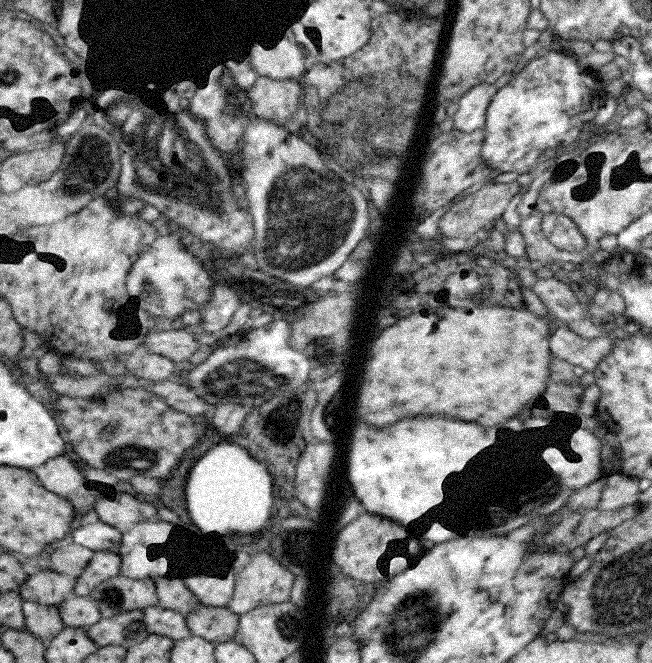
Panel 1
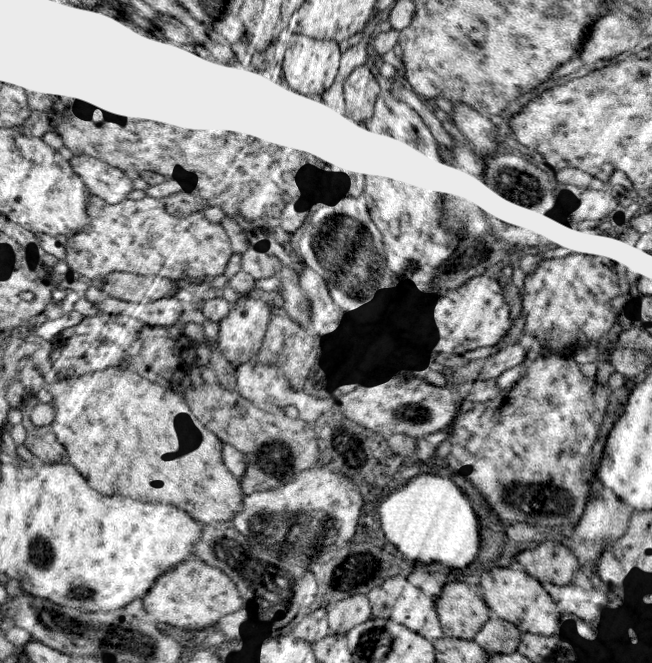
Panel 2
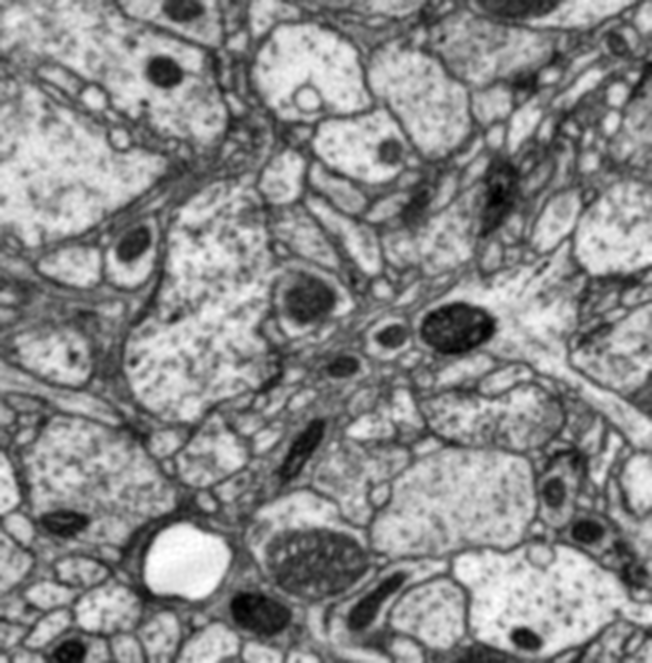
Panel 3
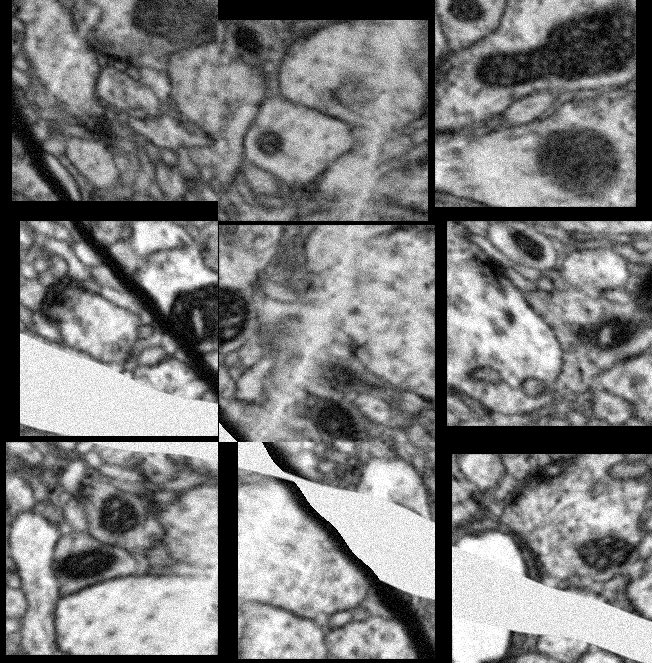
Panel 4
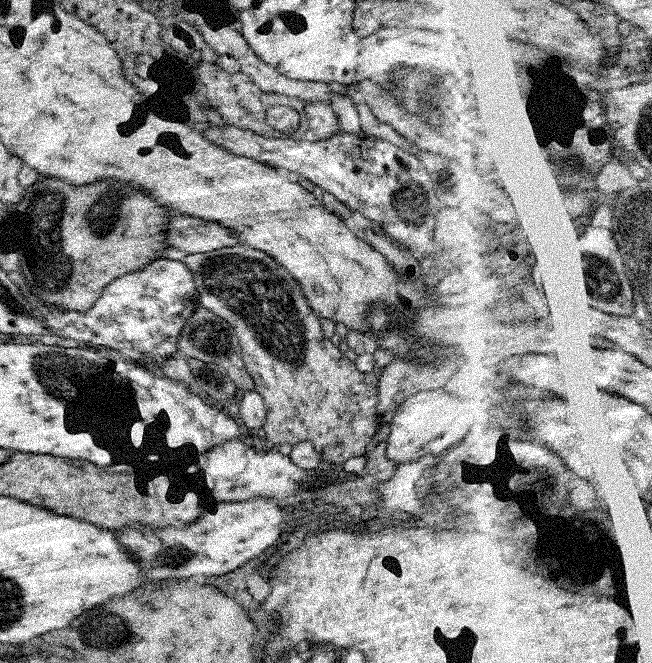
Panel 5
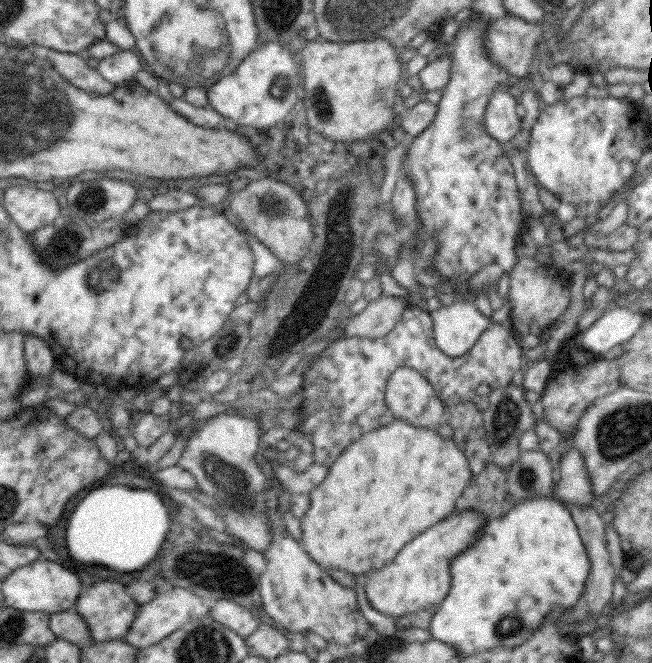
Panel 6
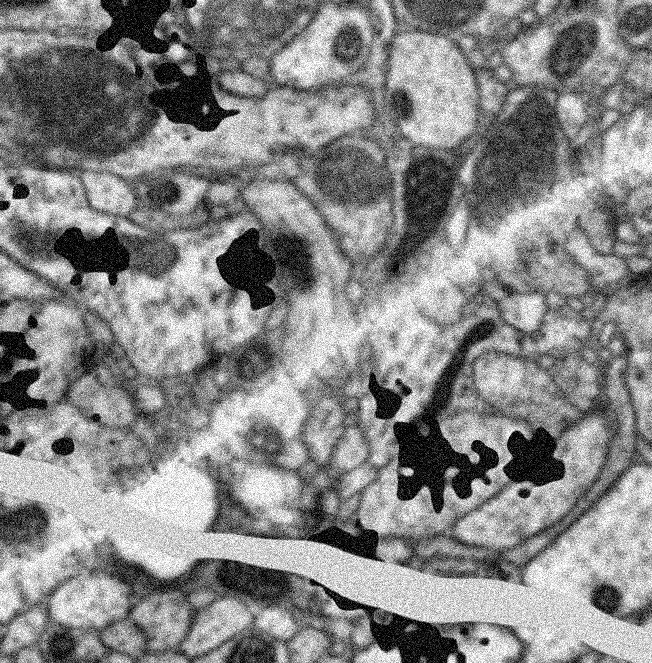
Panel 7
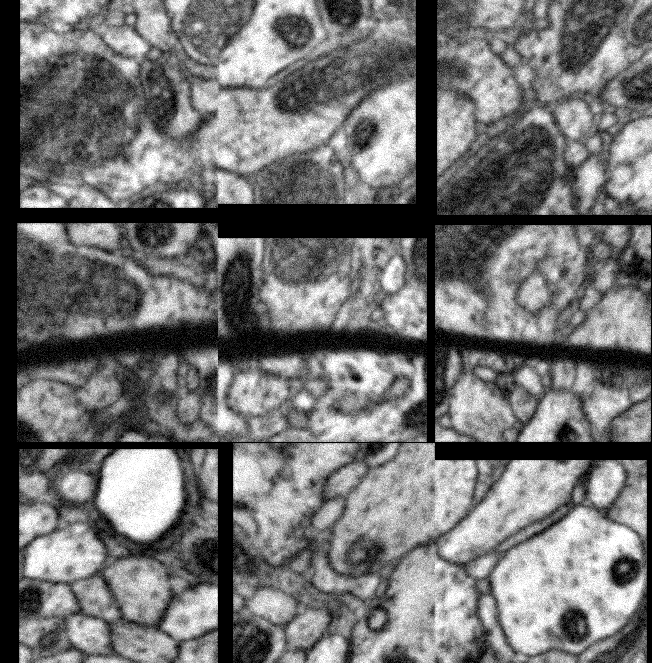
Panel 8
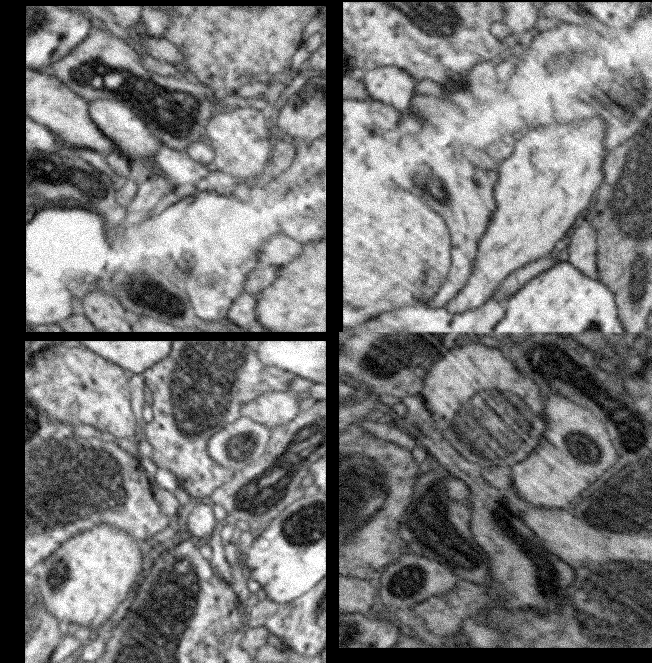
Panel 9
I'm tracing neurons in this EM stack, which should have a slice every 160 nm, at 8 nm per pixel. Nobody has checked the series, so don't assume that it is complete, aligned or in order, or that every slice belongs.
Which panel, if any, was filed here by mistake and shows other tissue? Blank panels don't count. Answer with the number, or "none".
5

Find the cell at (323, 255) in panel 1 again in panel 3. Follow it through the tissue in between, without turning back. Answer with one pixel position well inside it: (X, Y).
(317, 295)

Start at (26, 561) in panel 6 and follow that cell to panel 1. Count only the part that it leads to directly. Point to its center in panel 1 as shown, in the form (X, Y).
(123, 510)

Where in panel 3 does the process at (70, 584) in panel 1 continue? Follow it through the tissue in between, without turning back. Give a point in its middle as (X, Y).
(2, 636)

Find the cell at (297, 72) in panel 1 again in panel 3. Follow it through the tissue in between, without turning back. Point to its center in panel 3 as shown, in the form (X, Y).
(283, 178)

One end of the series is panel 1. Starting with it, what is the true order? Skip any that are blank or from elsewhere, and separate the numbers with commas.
1, 2, 3, 4, 6, 7, 8, 9

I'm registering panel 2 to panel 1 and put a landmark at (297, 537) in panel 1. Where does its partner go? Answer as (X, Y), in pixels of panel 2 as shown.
(352, 563)

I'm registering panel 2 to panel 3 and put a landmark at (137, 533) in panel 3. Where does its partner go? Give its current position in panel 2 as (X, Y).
(500, 497)

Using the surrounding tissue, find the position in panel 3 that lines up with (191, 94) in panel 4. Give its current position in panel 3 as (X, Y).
(462, 140)

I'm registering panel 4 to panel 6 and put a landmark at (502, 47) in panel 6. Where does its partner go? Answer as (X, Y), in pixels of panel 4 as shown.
(61, 89)

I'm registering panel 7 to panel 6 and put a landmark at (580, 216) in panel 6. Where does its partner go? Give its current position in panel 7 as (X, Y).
(650, 195)

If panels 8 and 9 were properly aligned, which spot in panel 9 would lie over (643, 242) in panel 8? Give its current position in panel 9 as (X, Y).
(289, 615)

